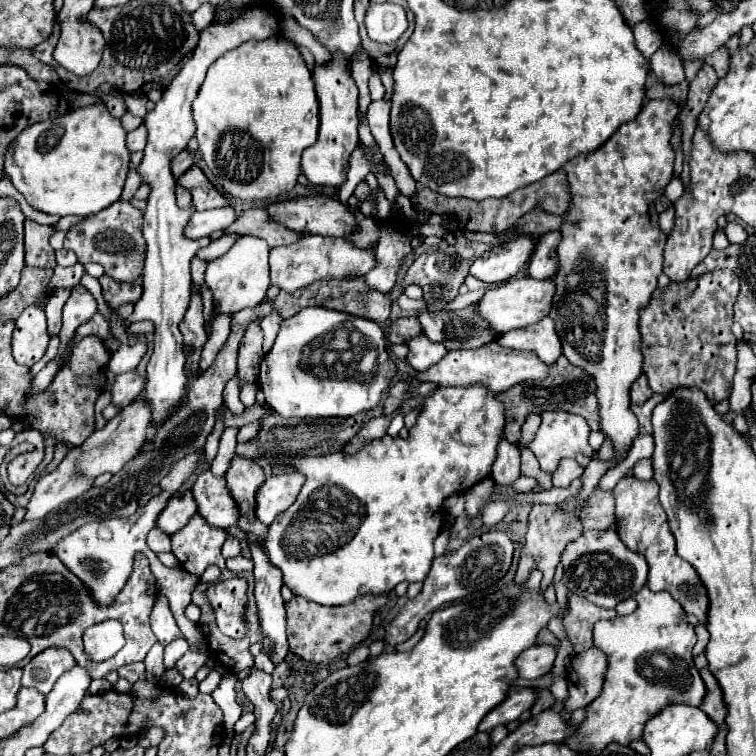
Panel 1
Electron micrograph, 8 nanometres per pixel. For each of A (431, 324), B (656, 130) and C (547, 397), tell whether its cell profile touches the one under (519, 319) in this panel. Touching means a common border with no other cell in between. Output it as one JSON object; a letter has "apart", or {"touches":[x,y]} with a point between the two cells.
{"A":{"touches":[485,321]},"B":{"touches":[552,297]},"C":"apart"}

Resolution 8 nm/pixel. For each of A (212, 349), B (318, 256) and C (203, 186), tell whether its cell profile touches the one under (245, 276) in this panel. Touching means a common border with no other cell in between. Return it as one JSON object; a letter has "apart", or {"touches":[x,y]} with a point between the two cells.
{"A":{"touches":[224,313]},"B":{"touches":[268,267]},"C":"apart"}

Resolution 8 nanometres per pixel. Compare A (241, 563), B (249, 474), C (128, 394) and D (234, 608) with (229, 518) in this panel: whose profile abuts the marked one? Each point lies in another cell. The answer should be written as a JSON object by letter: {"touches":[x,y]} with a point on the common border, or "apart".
{"A":"apart","B":{"touches":[231,495]},"C":"apart","D":"apart"}

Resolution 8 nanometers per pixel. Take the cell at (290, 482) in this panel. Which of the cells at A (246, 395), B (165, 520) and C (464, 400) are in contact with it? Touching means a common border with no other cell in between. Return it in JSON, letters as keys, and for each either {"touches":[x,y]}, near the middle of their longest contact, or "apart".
{"A":"apart","B":"apart","C":{"touches":[295,498]}}

